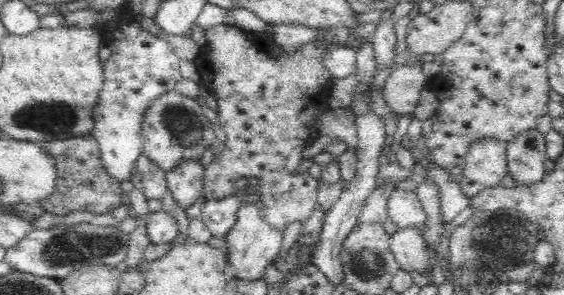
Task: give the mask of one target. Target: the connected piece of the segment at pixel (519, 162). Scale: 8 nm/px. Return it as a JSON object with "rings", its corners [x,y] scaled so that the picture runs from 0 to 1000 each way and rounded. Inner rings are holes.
{"rings":[[[952,437],[926,447],[899,485],[899,563],[917,631],[959,627],[966,603],[966,458]]]}

